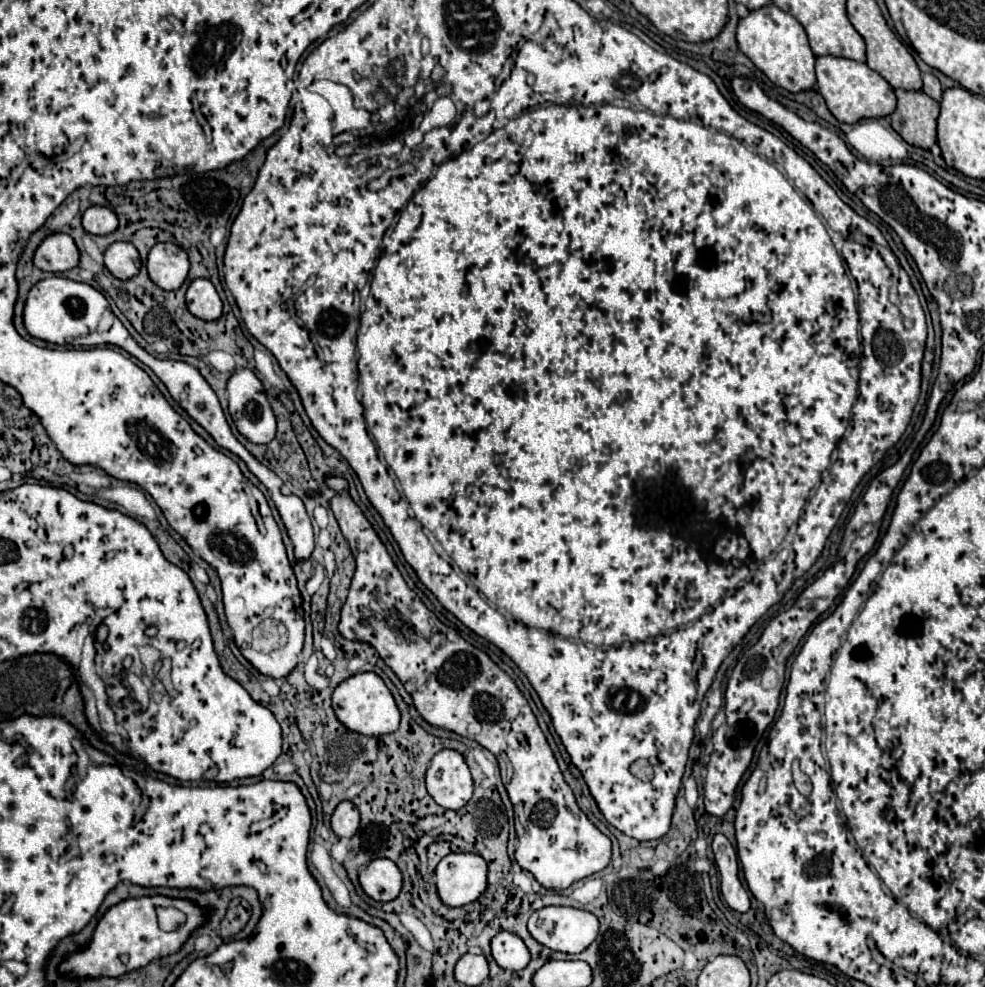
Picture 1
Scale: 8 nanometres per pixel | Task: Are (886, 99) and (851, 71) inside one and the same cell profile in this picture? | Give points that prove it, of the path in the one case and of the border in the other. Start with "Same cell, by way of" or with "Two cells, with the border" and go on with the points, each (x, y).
Same cell, by way of (867, 84)

